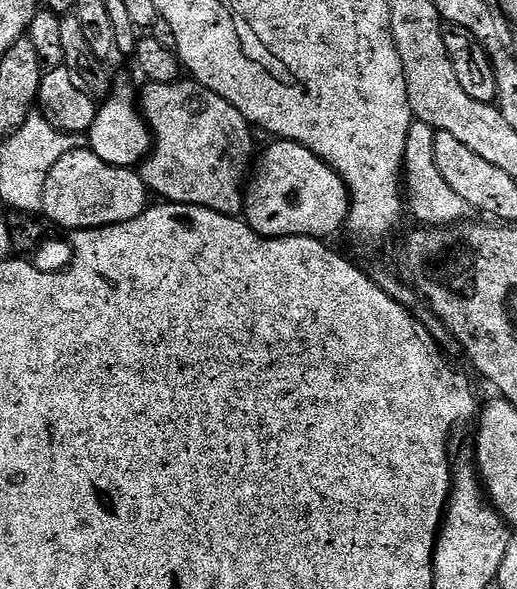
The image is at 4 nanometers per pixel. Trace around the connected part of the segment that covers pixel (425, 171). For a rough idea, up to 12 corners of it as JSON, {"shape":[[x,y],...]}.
{"shape":[[435,129],[405,140],[405,204],[423,226],[450,226],[473,209],[441,178]]}

